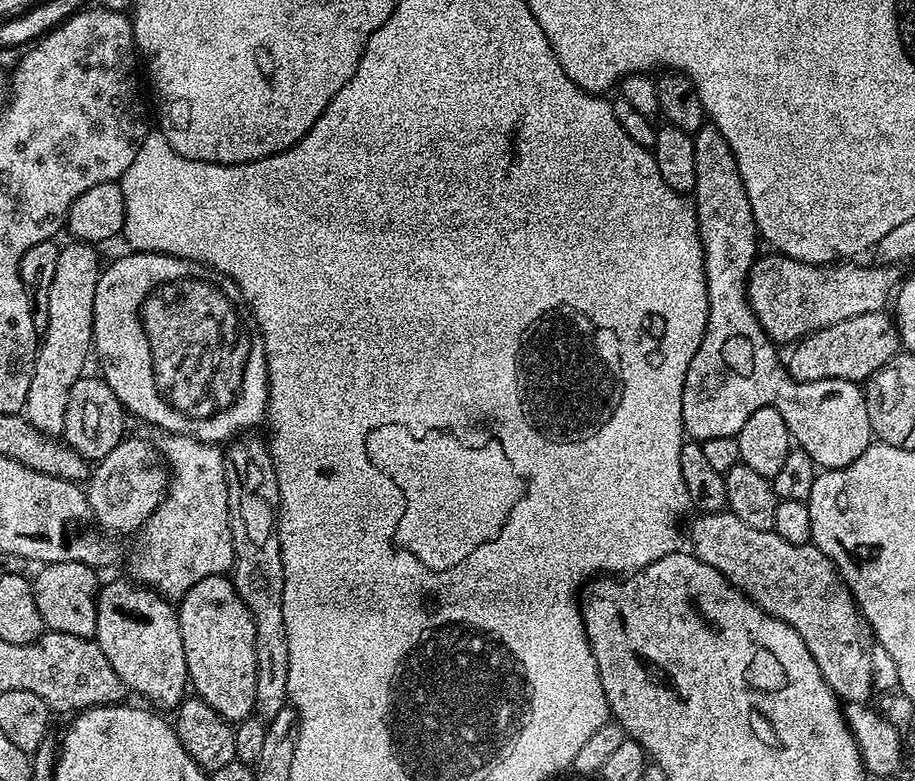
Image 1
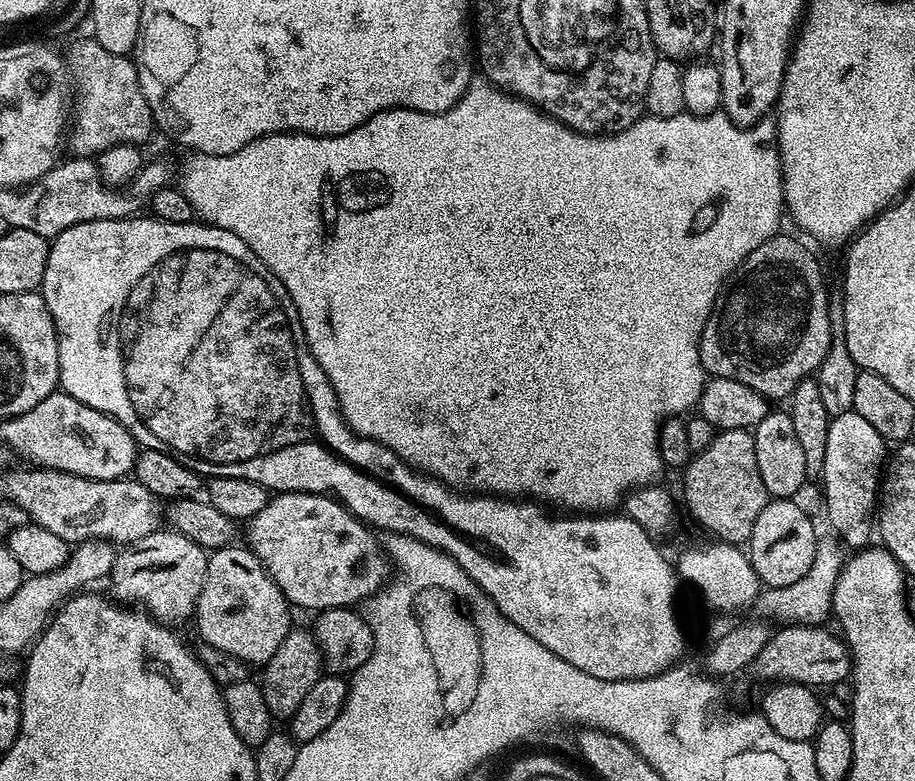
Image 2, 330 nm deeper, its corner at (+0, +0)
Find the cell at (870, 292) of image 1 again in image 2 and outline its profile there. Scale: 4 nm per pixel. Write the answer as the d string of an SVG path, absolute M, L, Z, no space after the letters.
M777 234L754 250L725 280L700 339L700 361L709 377L734 378L776 402L791 397L798 382L809 379L830 349L829 289L824 288L820 264L808 248Z

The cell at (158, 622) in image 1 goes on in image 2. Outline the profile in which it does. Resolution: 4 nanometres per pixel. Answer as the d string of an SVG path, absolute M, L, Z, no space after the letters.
M154 531L146 538L119 549L110 577L111 595L125 605L139 606L158 624L177 626L195 613L206 582L209 553L190 542L190 538L181 532L164 531Z

